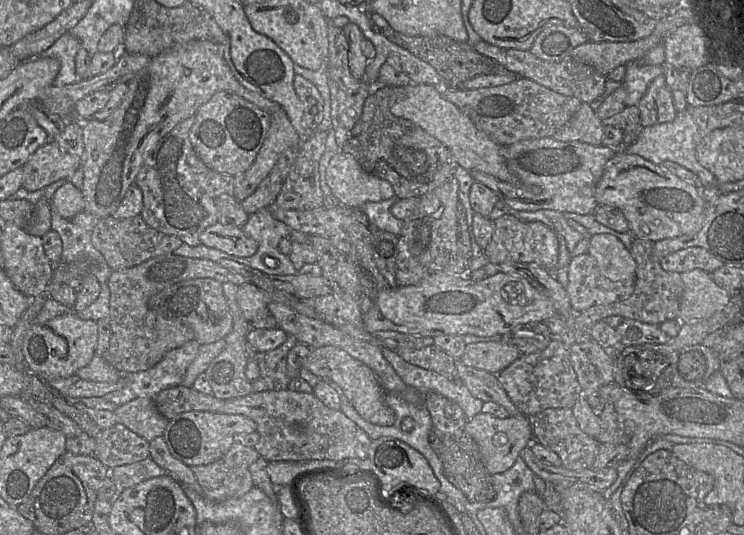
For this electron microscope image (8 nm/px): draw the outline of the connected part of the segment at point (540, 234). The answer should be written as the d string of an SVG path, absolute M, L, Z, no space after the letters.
M504 214L494 220L493 235L490 243L484 249L490 262L502 263L532 263L550 270L558 262L559 242L557 234L539 221L525 222L511 214Z

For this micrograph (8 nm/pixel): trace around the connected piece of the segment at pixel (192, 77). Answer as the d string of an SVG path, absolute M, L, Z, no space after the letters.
M206 39L192 40L152 57L127 85L128 89L121 103L108 118L104 120L89 118L82 123L84 152L81 156L83 185L80 190L85 201L84 211L99 218L110 216L115 211L128 188L135 182L145 158L157 142L179 122L194 116L200 106L216 92L222 90L234 92L269 114L282 108L277 102L244 87L224 59L223 44Z

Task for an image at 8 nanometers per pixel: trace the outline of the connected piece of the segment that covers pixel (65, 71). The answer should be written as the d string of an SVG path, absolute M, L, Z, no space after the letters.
M66 32L39 55L40 57L56 58L60 62L60 69L53 85L64 86L77 81L75 57L80 46L79 39L70 32Z

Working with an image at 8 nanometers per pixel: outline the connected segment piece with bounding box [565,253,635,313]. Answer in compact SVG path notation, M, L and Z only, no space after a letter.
M588 253L571 257L568 284L565 288L571 306L580 313L595 305L608 305L628 298L634 291L634 280L613 282L604 277Z

